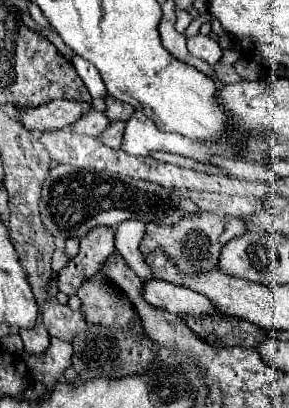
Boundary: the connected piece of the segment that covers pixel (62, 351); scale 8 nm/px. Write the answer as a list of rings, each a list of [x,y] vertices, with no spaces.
[[[51,338],[51,346],[37,356],[27,356],[27,368],[33,380],[43,382],[47,390],[53,390],[57,382],[63,380],[63,372],[71,366],[73,346],[65,340]]]

